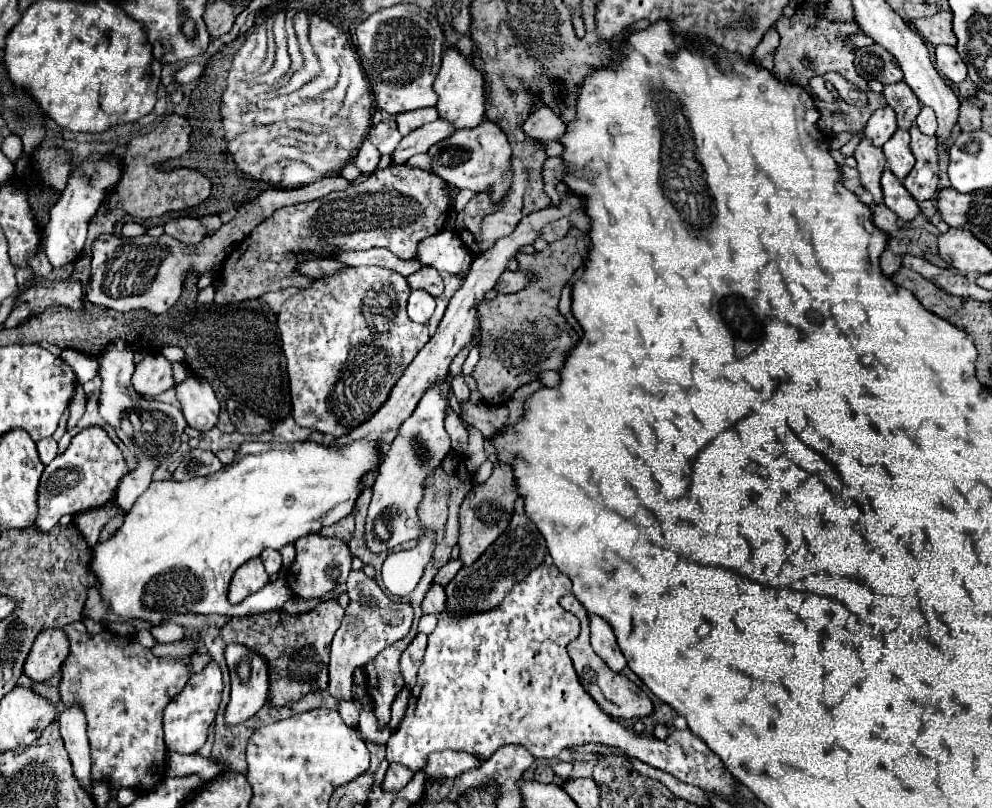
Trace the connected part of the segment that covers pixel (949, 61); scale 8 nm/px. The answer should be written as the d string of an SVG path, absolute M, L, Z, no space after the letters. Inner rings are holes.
M938 46L936 48L936 68L940 74L950 78L954 84L960 84L968 78L968 68L954 46Z

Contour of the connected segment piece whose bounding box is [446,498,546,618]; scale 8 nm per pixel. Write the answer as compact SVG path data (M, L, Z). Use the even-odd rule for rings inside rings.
M524 498L516 500L514 516L504 534L472 564L464 566L446 586L446 612L450 616L474 616L478 612L492 610L498 606L504 596L514 588L514 584L522 582L528 572L538 568L544 562L546 542L534 522L524 512Z

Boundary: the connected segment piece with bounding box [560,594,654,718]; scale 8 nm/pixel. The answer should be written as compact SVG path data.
M572 594L564 596L560 600L560 604L580 620L582 632L580 632L580 636L576 640L572 640L568 644L568 654L570 654L572 662L574 662L574 670L576 670L582 686L588 690L588 694L594 698L594 702L612 718L644 718L644 716L650 716L654 712L654 706L652 706L650 698L632 680L628 680L624 674L618 674L618 672L610 670L610 666L592 650L586 608Z

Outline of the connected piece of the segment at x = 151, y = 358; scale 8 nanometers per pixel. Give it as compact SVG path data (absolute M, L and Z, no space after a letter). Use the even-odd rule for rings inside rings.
M148 354L140 364L136 364L132 386L142 396L158 396L164 390L172 388L174 378L172 378L170 362L160 354Z

